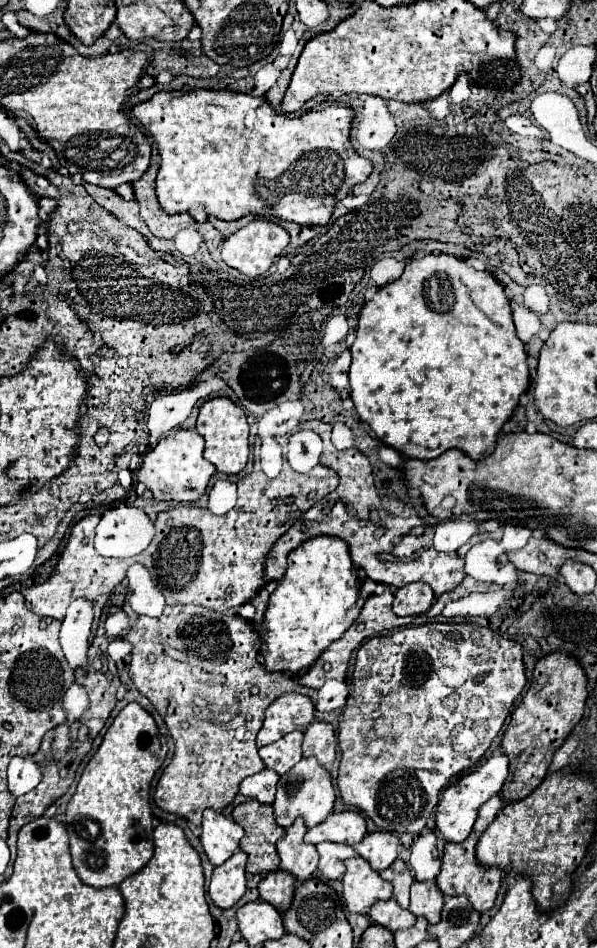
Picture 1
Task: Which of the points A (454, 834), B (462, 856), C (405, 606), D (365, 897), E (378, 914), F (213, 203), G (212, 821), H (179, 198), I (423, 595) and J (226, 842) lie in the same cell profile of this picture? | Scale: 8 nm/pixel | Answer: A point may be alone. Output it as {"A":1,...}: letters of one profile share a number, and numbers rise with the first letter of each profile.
{"A":1,"B":2,"C":3,"D":4,"E":5,"F":6,"G":7,"H":6,"I":3,"J":7}

